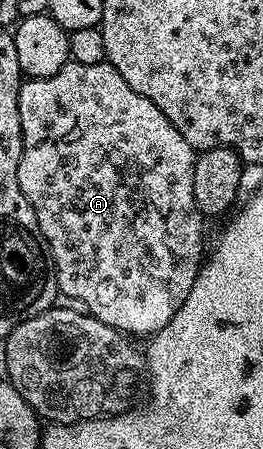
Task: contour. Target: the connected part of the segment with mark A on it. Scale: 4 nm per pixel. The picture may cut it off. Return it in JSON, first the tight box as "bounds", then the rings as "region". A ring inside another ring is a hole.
{"bounds":[18,61,206,337],"region":[[[69,61],[62,69],[58,69],[58,73],[54,73],[54,77],[25,78],[18,93],[18,117],[22,121],[22,157],[18,161],[18,185],[22,193],[26,193],[26,201],[30,201],[30,205],[36,210],[42,237],[48,242],[52,264],[56,267],[59,294],[68,298],[65,300],[75,301],[77,304],[85,303],[80,305],[86,308],[87,314],[129,337],[155,335],[166,326],[170,317],[174,317],[174,313],[178,313],[182,301],[186,301],[186,293],[190,293],[206,255],[206,219],[194,201],[194,165],[197,152],[188,144],[186,137],[182,137],[182,133],[178,133],[178,129],[170,125],[166,113],[162,113],[162,109],[158,109],[154,101],[142,97],[142,93],[134,93],[134,89],[130,89],[130,85],[122,81],[122,77],[107,61],[98,65],[82,65]]]}

